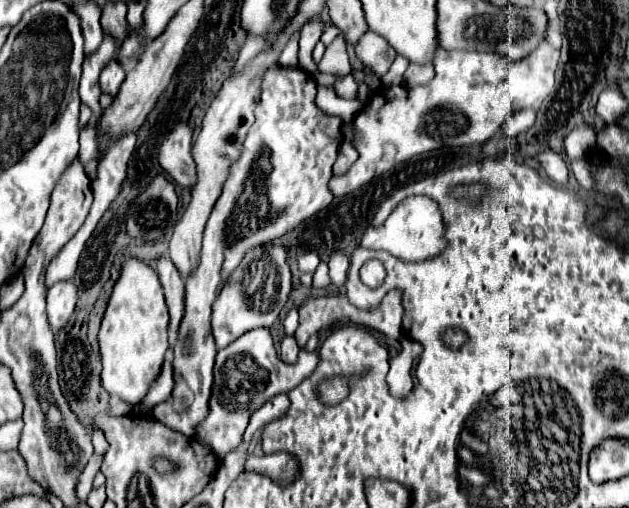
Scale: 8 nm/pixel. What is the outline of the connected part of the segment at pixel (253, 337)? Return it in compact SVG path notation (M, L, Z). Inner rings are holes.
M266 327L244 333L242 337L232 341L232 345L220 349L216 355L210 413L198 425L194 439L206 445L208 449L212 449L220 459L224 459L228 451L240 445L250 415L274 395L288 393L290 389L294 389L300 381L304 381L314 371L316 363L318 363L316 351L314 353L300 351L298 363L294 365L282 363L280 357L276 355L272 335Z

